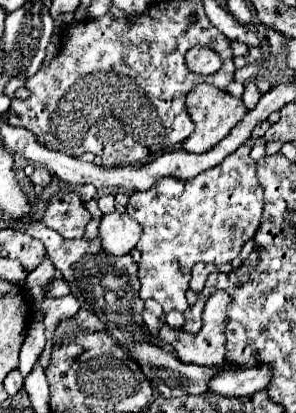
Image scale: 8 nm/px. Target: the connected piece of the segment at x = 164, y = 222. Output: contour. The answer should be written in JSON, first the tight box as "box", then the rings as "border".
{"box":[128,145,262,313],"border":[[[242,145],[230,157],[216,165],[214,169],[200,173],[190,181],[158,181],[154,189],[136,191],[128,203],[128,215],[142,225],[142,237],[136,249],[142,253],[138,265],[138,279],[140,279],[140,297],[154,299],[164,307],[164,313],[178,309],[186,311],[190,303],[186,301],[186,291],[190,283],[190,271],[196,263],[230,263],[238,257],[242,245],[254,237],[260,215],[262,215],[262,185],[258,185],[256,177],[256,163],[250,159],[250,147]]]}

